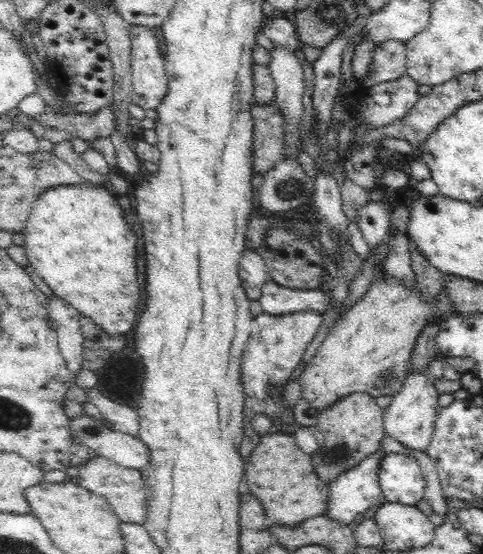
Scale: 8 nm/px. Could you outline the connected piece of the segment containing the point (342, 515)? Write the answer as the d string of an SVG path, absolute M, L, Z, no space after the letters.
M378 451L375 454L369 455L356 467L345 471L329 483L328 508L324 513L325 517L328 517L333 523L348 525L359 521L367 509L370 509L379 502L380 498L382 498L382 490L378 483L378 469L380 469L380 459L385 454L382 451Z

